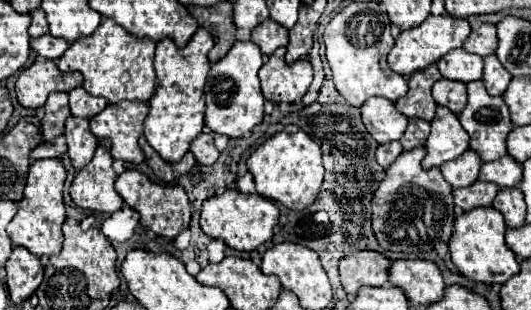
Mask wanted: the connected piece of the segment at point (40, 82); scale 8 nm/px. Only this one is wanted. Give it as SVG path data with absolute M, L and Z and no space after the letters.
M36 61L22 69L16 79L16 97L22 107L42 107L48 93L64 91L82 85L82 75L78 71L62 73L54 61Z

